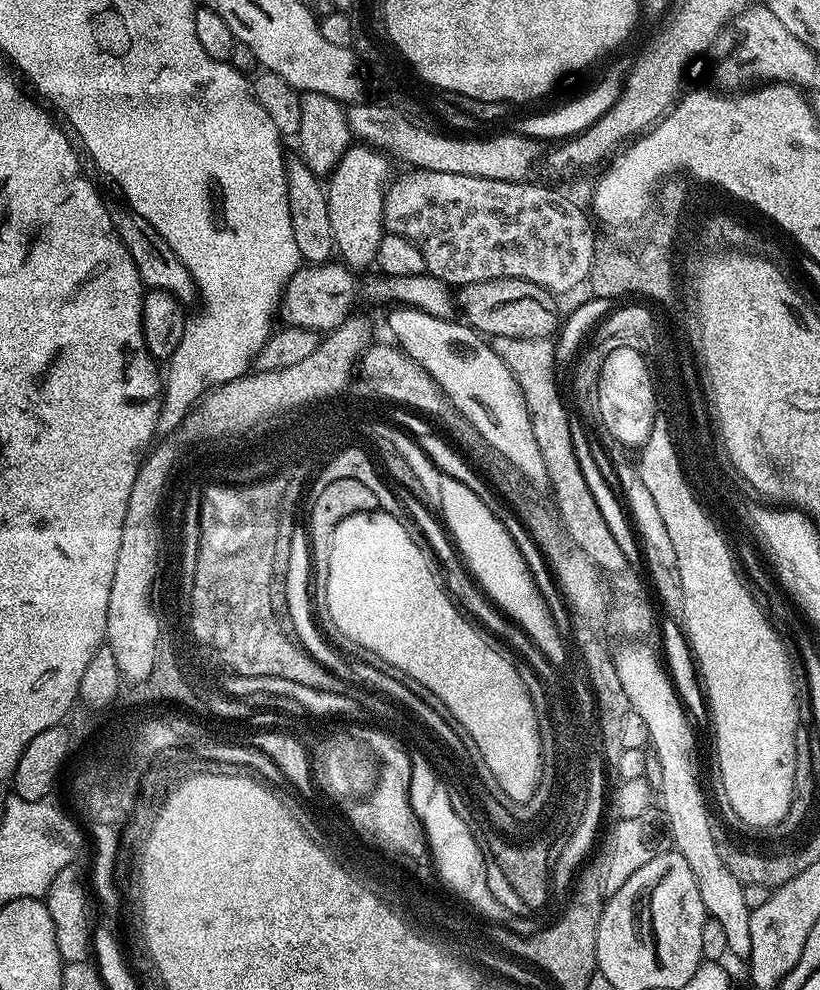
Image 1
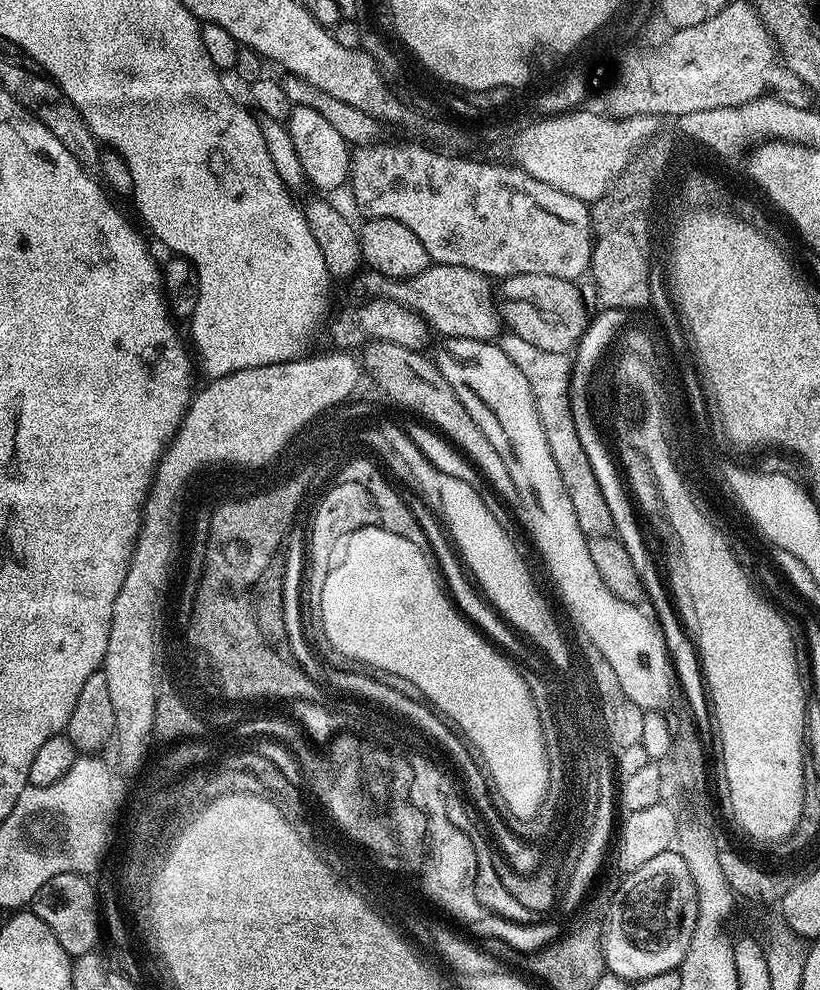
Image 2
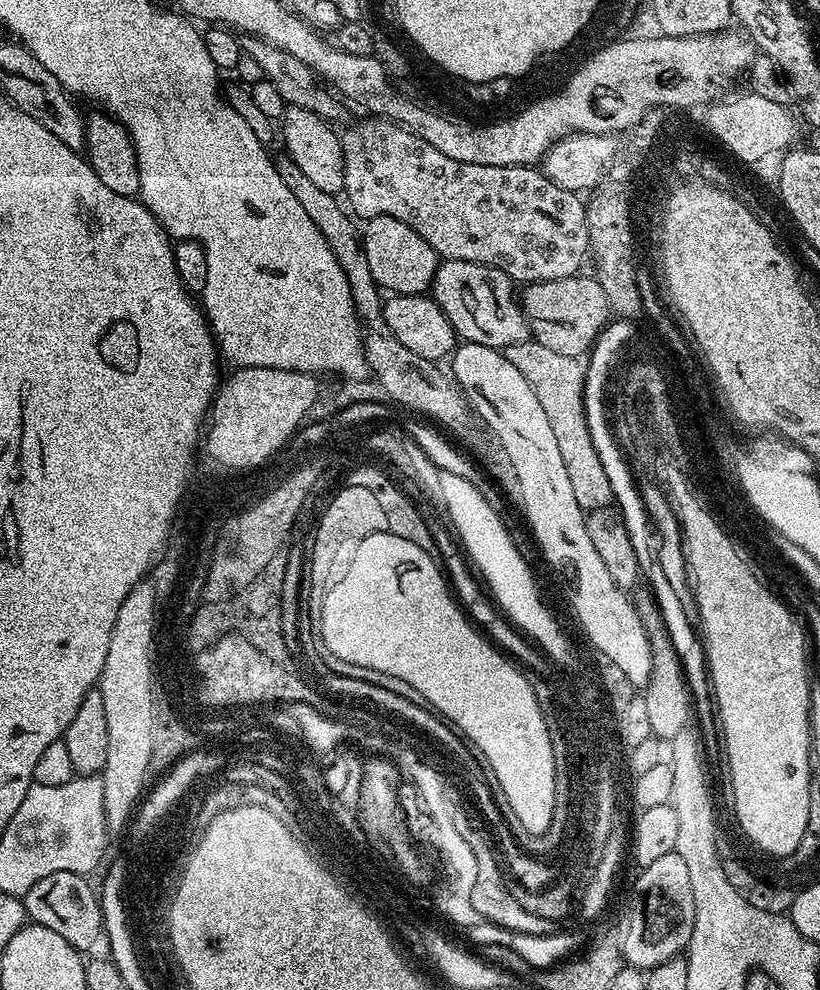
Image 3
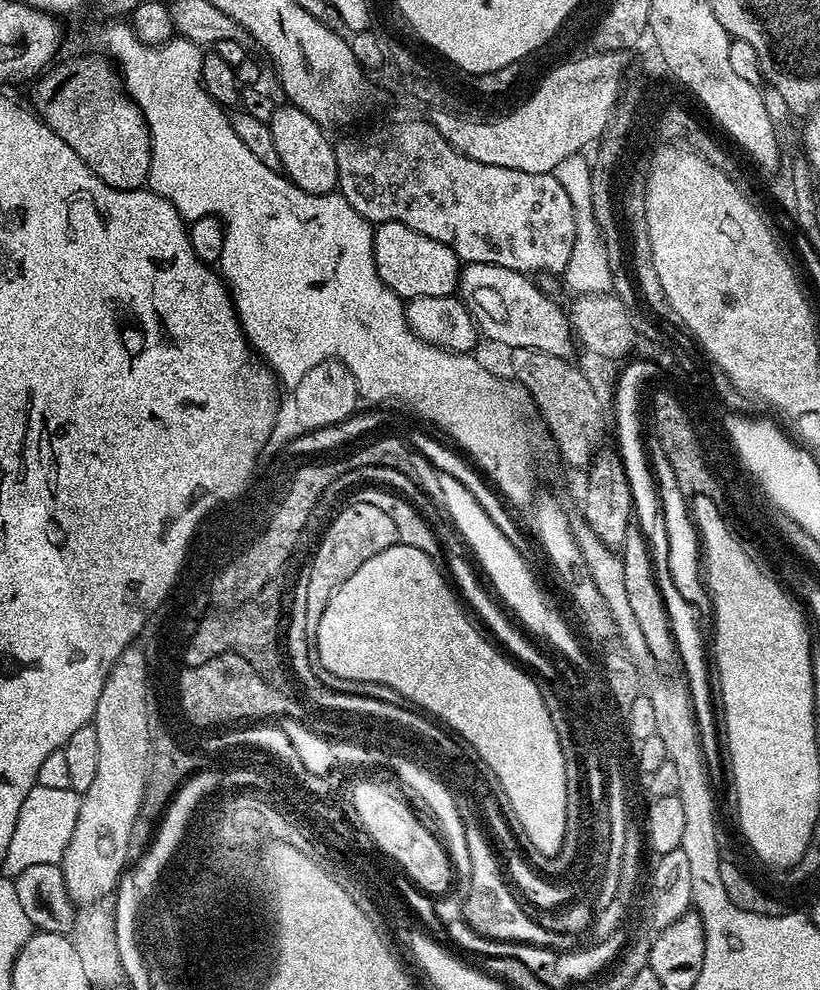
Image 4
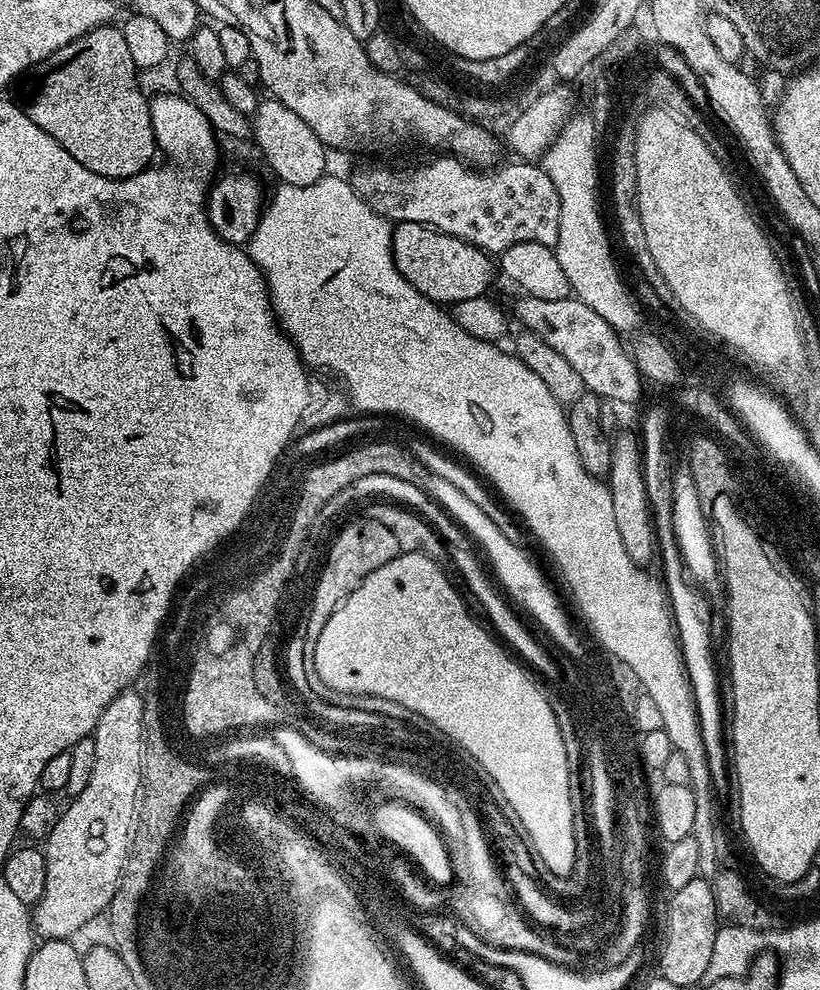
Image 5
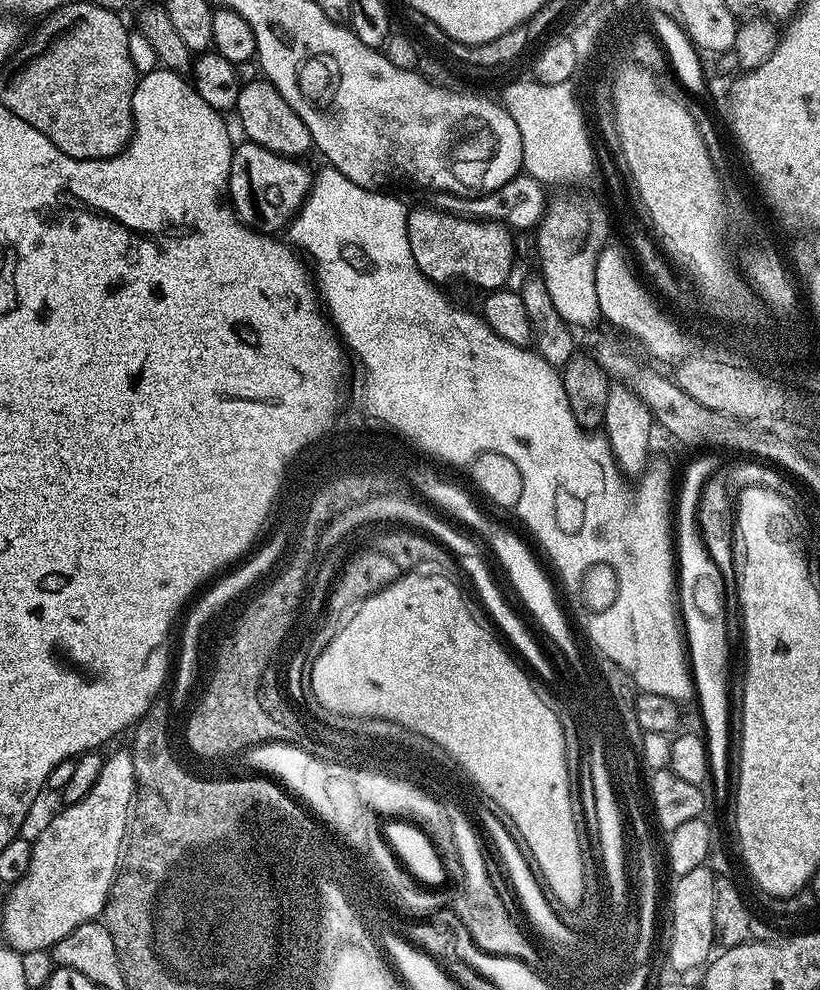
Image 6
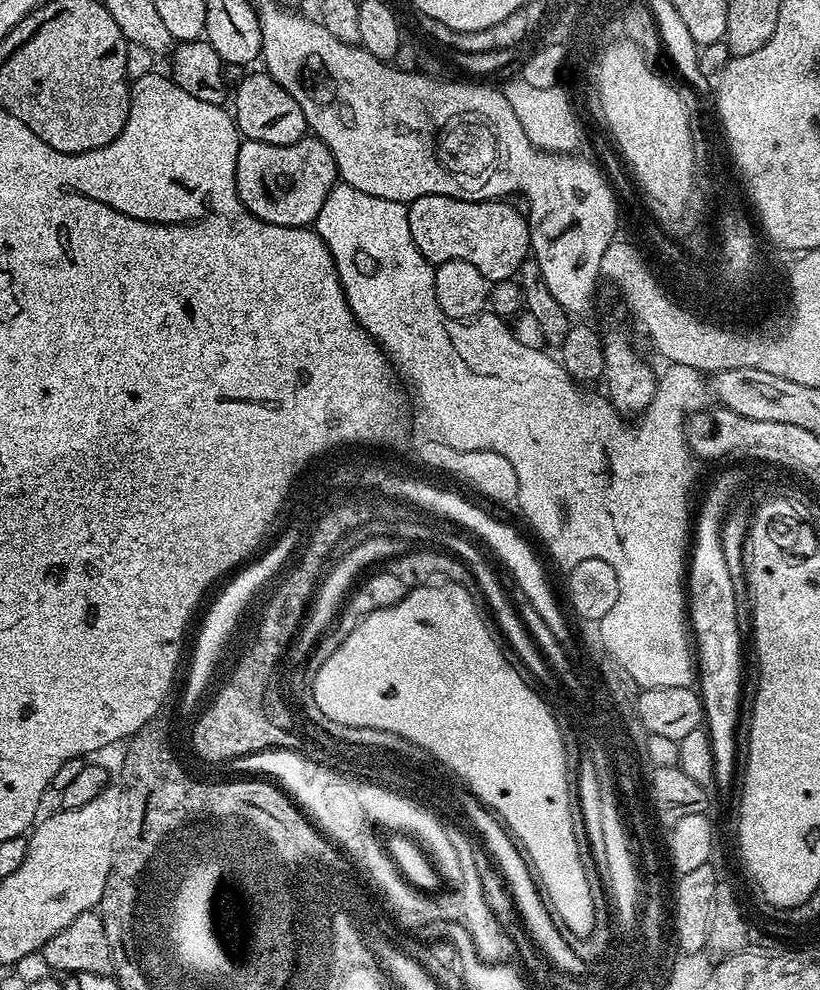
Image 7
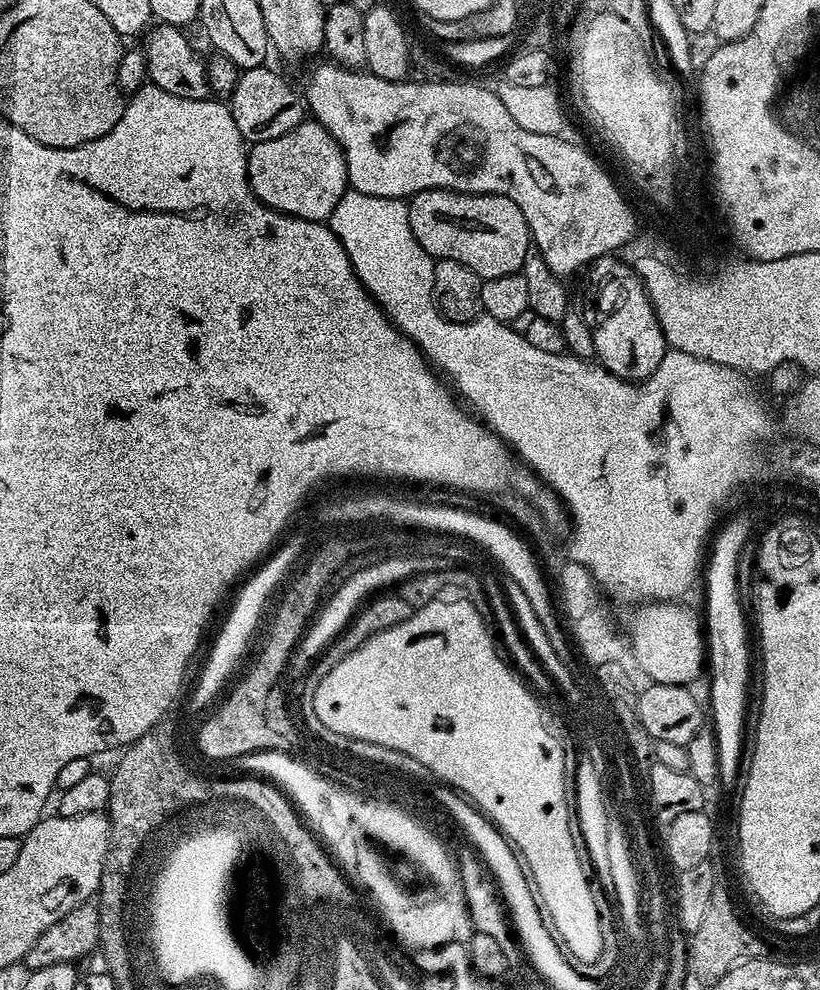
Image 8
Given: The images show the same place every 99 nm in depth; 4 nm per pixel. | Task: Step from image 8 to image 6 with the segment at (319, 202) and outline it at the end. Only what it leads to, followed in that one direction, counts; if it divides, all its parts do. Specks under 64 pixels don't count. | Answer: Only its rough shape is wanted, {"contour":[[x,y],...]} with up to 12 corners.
{"contour":[[237,143],[227,199],[236,219],[276,234],[313,177],[301,161]]}

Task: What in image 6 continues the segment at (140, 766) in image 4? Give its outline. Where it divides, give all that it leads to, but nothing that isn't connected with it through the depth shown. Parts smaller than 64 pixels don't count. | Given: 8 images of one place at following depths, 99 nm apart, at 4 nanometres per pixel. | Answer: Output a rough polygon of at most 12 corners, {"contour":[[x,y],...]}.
{"contour":[[131,751],[32,842],[2,936],[51,950],[103,913],[135,795]]}

